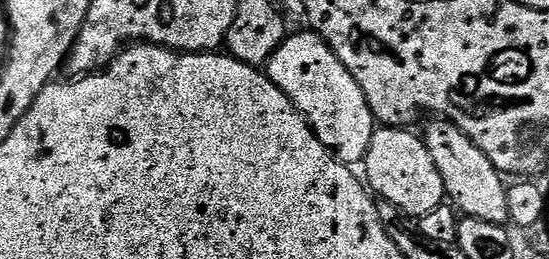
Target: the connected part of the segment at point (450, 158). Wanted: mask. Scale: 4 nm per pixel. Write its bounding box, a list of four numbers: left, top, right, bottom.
[422,119,509,226]

